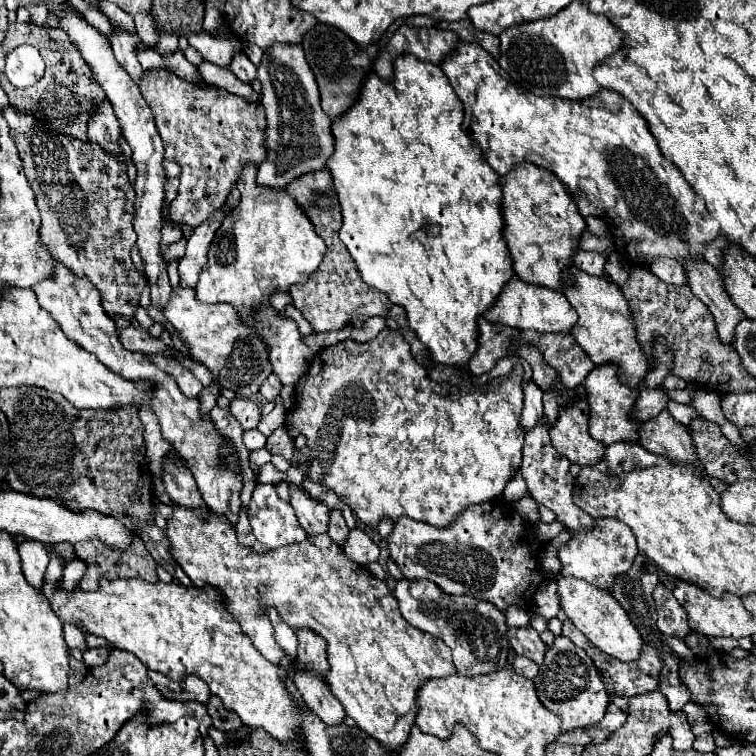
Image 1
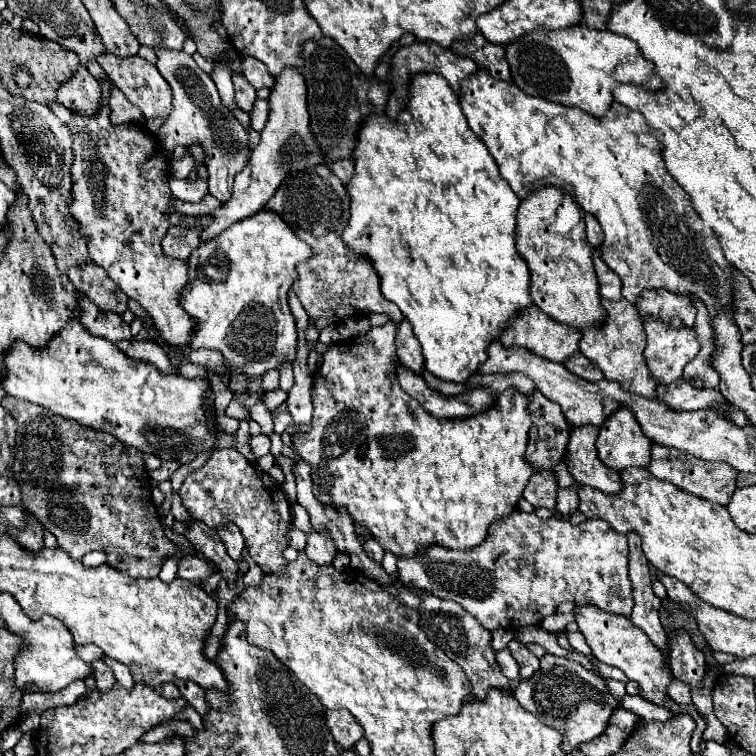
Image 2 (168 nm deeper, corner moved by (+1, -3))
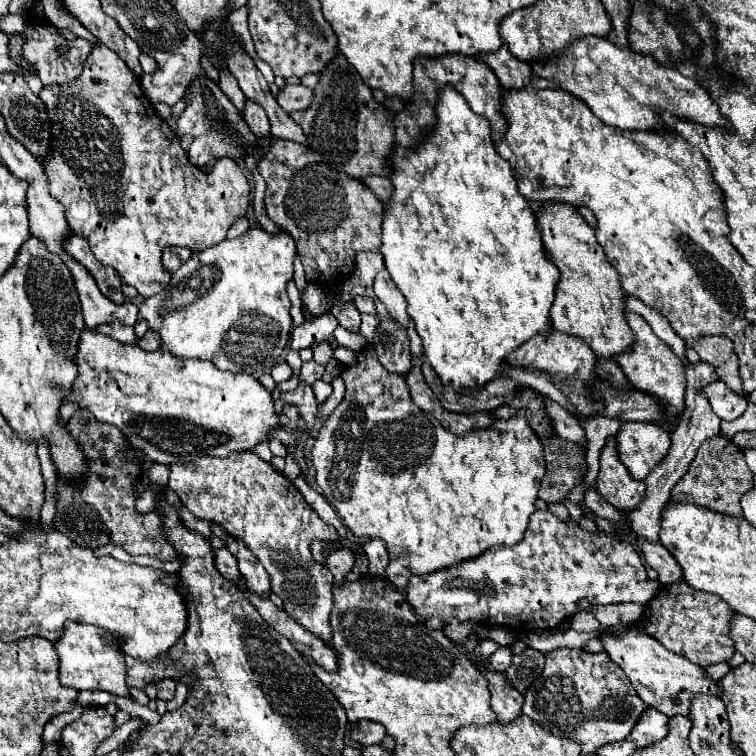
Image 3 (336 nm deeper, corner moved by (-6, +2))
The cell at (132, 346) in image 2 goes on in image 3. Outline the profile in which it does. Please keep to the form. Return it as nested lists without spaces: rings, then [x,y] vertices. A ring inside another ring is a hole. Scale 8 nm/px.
[[[123,323],[101,325],[101,327],[97,327],[97,331],[103,333],[103,335],[109,335],[111,339],[115,339],[115,341],[119,341],[119,343],[127,343],[127,345],[133,345],[133,343],[139,341],[137,335],[135,335],[135,331],[133,331],[133,327],[127,327],[127,325],[123,325]]]

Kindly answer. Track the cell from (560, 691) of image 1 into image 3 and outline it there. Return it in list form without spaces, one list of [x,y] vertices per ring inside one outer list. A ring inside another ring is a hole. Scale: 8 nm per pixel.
[[[553,649],[545,657],[543,673],[525,693],[525,715],[549,733],[583,745],[581,755],[595,753],[601,745],[629,735],[647,705],[639,699],[623,669],[607,659],[605,651],[593,655],[583,649]]]

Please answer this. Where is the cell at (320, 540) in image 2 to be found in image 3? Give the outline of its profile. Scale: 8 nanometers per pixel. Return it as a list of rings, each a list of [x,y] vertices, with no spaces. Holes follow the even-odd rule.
[[[339,547],[339,549],[331,549],[331,551],[325,555],[323,563],[325,563],[325,567],[335,575],[335,583],[339,585],[339,583],[345,583],[345,573],[351,571],[351,567],[353,567],[355,561],[353,561],[351,549]]]

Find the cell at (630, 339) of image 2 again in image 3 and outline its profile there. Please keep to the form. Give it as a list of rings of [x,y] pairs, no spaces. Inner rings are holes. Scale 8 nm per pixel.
[[[625,311],[625,319],[629,323],[629,327],[633,329],[635,341],[631,343],[631,349],[627,353],[619,353],[615,355],[615,363],[623,369],[623,373],[627,375],[629,383],[635,385],[639,391],[649,391],[651,395],[663,399],[663,403],[667,403],[667,409],[671,413],[679,413],[685,407],[685,373],[683,373],[683,365],[679,361],[679,357],[671,351],[671,347],[667,347],[649,327],[649,323],[639,315],[639,313],[629,313]]]

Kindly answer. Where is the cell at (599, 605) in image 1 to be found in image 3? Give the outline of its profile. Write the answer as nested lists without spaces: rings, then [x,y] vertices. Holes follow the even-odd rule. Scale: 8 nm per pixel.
[[[601,631],[599,639],[607,655],[615,659],[615,663],[625,671],[637,695],[649,707],[655,707],[667,717],[689,715],[689,703],[695,693],[719,695],[719,685],[707,677],[703,667],[697,667],[689,659],[667,651],[659,641],[651,639],[651,635],[643,635],[643,631],[625,631],[623,635],[607,635],[607,631]]]

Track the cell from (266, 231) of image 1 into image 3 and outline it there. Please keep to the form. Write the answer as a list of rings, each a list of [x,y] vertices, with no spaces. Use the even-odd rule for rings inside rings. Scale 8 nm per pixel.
[[[261,227],[245,231],[237,239],[225,239],[203,251],[195,251],[175,273],[169,287],[145,299],[139,307],[141,319],[147,321],[149,329],[161,335],[161,347],[177,357],[207,359],[219,369],[243,371],[251,375],[271,373],[279,361],[289,335],[293,319],[289,315],[291,301],[287,295],[287,283],[293,279],[293,261],[297,257],[295,239],[285,231],[267,233]]]

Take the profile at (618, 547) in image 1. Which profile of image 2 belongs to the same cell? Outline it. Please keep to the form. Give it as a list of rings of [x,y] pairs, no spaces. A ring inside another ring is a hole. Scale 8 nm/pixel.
[[[514,510],[512,516],[492,526],[486,544],[468,552],[428,548],[428,552],[420,552],[416,560],[398,560],[398,576],[406,588],[426,590],[438,598],[458,602],[488,630],[540,626],[542,620],[554,614],[562,602],[574,602],[580,606],[592,604],[604,612],[620,616],[630,616],[634,606],[632,582],[628,578],[628,540],[624,534],[612,532],[604,520],[586,520],[572,526],[568,520],[558,516],[542,520],[536,514]]]

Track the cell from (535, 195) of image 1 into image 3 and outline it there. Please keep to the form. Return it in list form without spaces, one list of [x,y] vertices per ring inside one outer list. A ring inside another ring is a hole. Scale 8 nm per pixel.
[[[541,203],[537,227],[541,231],[545,255],[561,271],[555,287],[555,301],[551,305],[553,327],[583,339],[595,355],[601,357],[613,357],[627,351],[633,343],[633,331],[623,317],[625,291],[621,289],[617,271],[605,259],[605,253],[595,239],[595,231],[579,215],[577,207],[571,207],[569,203]]]

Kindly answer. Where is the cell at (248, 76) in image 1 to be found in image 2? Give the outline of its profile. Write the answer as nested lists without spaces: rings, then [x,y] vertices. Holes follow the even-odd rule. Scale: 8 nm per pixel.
[[[234,80],[234,96],[236,96],[236,104],[240,110],[244,112],[252,112],[252,106],[254,106],[254,100],[256,100],[256,90],[254,86],[250,86],[248,80]]]

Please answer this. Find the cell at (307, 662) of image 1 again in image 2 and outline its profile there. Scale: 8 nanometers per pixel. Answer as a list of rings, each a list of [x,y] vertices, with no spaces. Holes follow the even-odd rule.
[[[326,710],[326,726],[344,750],[354,748],[354,744],[364,736],[362,726],[352,718],[348,710]]]

